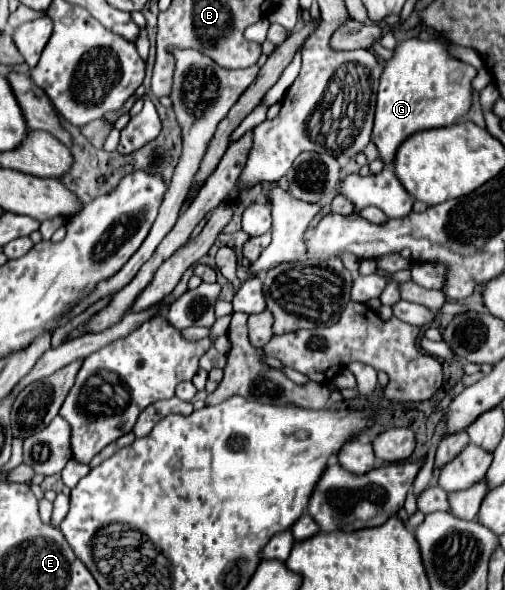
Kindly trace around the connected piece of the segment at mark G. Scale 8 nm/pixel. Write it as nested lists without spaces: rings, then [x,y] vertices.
[[[405,40],[395,48],[395,54],[385,62],[377,92],[375,124],[371,140],[377,146],[379,158],[393,164],[395,152],[403,140],[419,130],[443,128],[455,124],[471,106],[471,80],[477,70],[449,56],[439,40]]]

